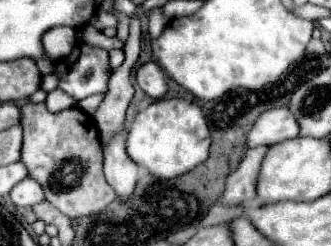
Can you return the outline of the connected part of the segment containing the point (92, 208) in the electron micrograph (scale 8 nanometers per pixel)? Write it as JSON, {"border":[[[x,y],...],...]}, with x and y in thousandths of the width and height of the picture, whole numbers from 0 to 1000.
{"border":[[[85,415],[66,431],[66,659],[91,715],[139,764],[139,813],[163,829],[193,878],[242,886],[320,846],[350,797],[308,715],[308,610],[284,480],[236,439],[187,455],[145,455],[139,423]]]}

